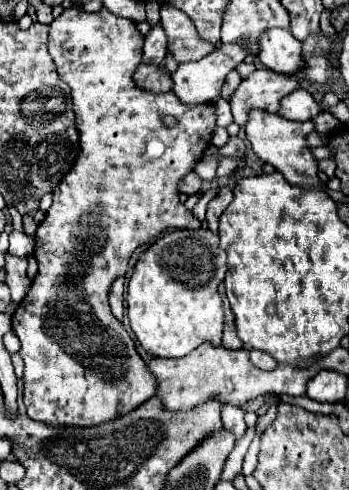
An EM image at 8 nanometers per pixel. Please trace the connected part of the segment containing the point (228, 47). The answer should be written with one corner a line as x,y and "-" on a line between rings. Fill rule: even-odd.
240,40
238,44
220,44
220,48
216,48
214,52
210,52
208,56
204,56
198,62
186,62
180,64
178,70
172,74
174,78
174,94
188,106
200,104
200,102
212,102
214,98
220,96
220,88
226,80
226,74
236,68
244,58
248,56
246,52
246,40

